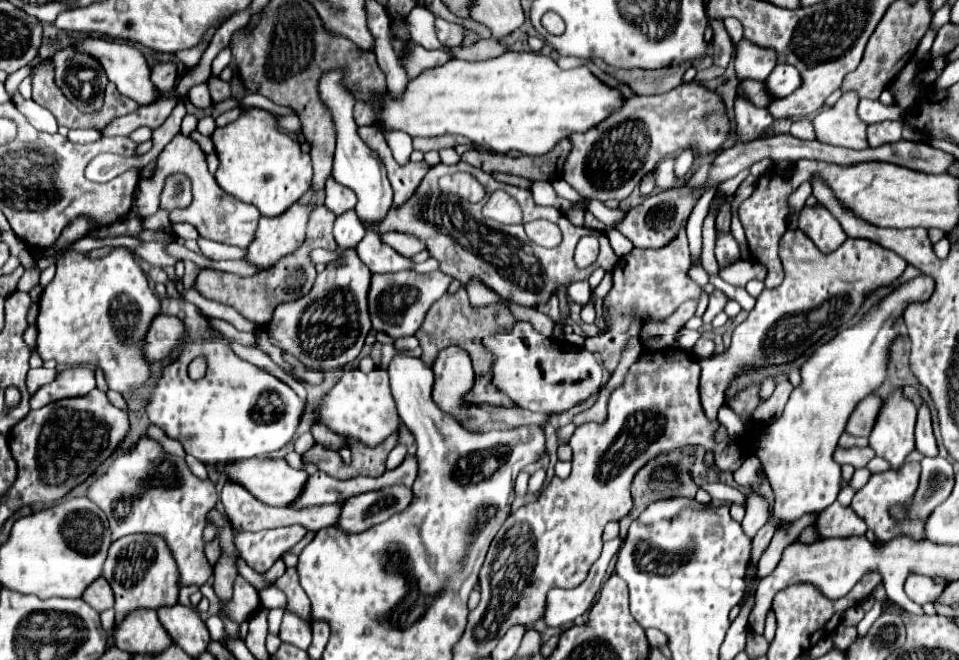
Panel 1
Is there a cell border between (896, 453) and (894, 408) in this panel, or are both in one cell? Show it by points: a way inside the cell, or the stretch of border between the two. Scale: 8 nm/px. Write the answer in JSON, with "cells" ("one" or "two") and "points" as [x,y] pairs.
{"cells":"one","points":[[894,436]]}

